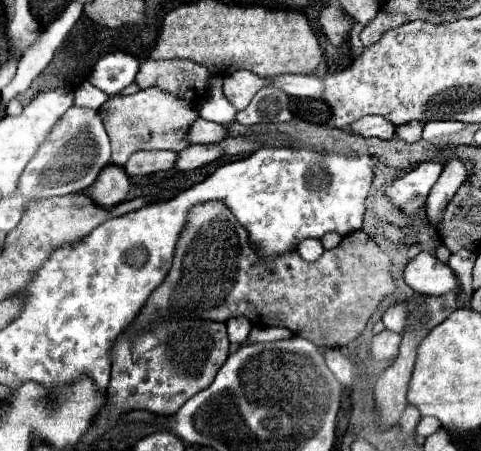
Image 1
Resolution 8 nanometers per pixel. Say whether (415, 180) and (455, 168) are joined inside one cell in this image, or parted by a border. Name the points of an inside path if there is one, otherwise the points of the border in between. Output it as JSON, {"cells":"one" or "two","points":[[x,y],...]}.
{"cells":"two","points":[[425,206],[428,195],[430,194],[430,191],[432,190],[434,183],[436,183],[438,177],[440,177],[440,175],[442,174],[445,164]]}

